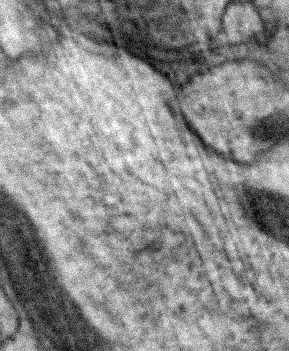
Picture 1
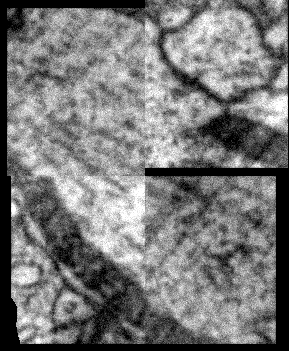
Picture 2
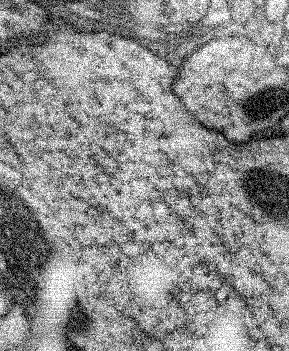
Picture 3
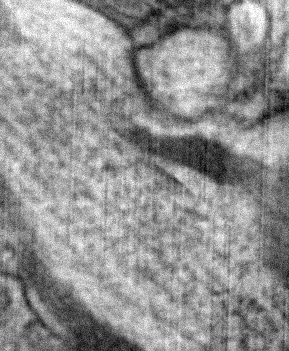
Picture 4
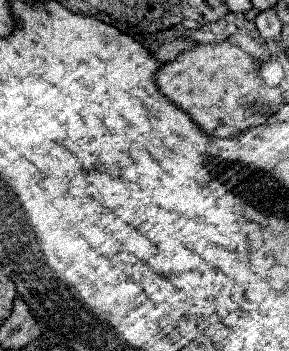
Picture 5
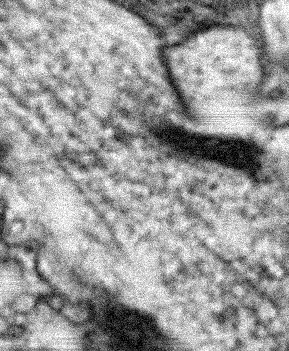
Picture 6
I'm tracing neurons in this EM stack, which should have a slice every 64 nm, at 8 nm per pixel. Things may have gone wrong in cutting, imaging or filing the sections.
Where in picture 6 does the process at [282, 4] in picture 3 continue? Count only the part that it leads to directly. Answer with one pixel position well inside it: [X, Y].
[280, 20]

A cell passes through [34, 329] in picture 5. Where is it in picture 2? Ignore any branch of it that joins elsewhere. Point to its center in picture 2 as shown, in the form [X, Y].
[70, 306]

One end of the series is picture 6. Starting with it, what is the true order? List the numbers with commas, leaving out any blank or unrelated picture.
6, 4, 2, 5, 1, 3

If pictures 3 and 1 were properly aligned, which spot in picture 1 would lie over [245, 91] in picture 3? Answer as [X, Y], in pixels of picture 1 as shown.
[254, 114]

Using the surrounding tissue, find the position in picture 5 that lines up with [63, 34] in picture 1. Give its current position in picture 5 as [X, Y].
[52, 14]

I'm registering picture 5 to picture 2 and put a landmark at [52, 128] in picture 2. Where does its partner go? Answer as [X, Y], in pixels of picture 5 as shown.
[27, 131]

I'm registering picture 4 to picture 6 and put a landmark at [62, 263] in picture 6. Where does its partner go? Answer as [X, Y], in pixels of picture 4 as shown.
[51, 293]

